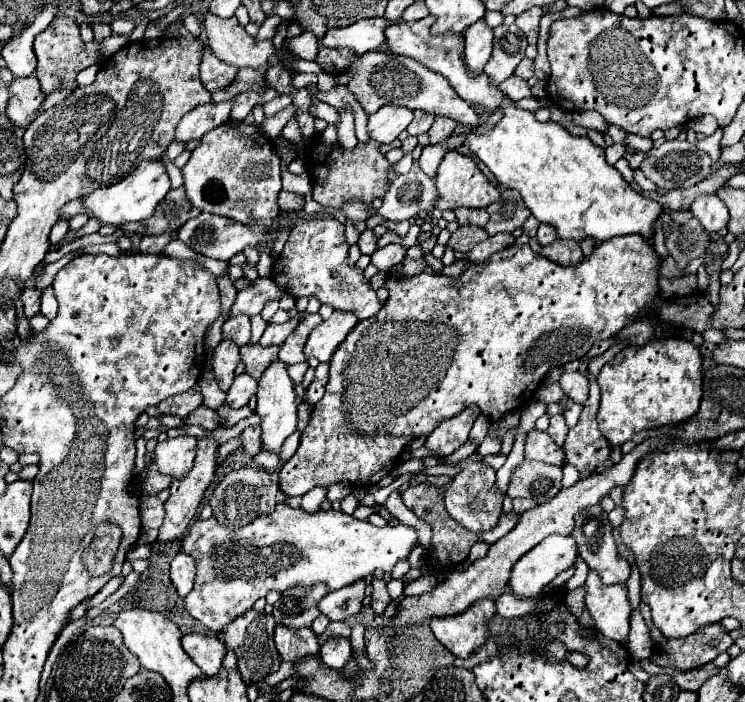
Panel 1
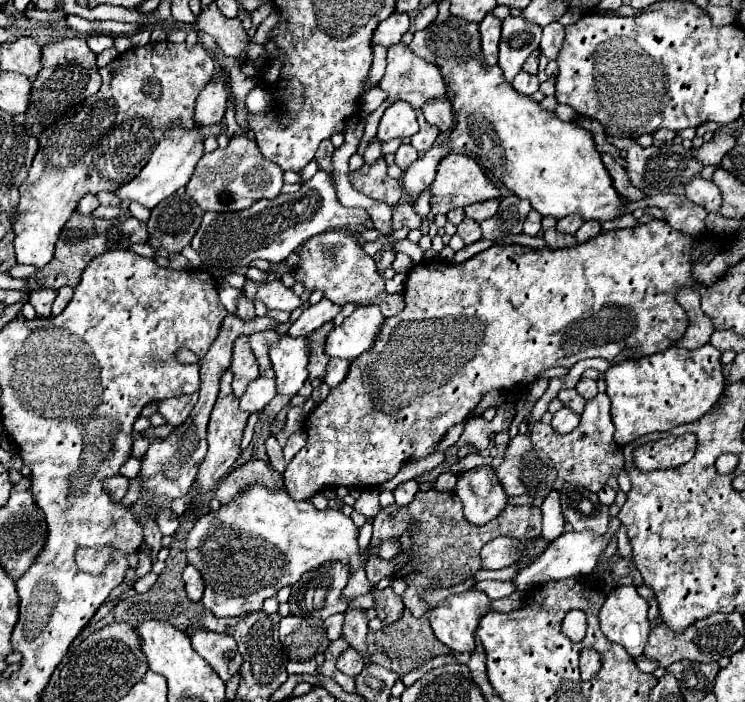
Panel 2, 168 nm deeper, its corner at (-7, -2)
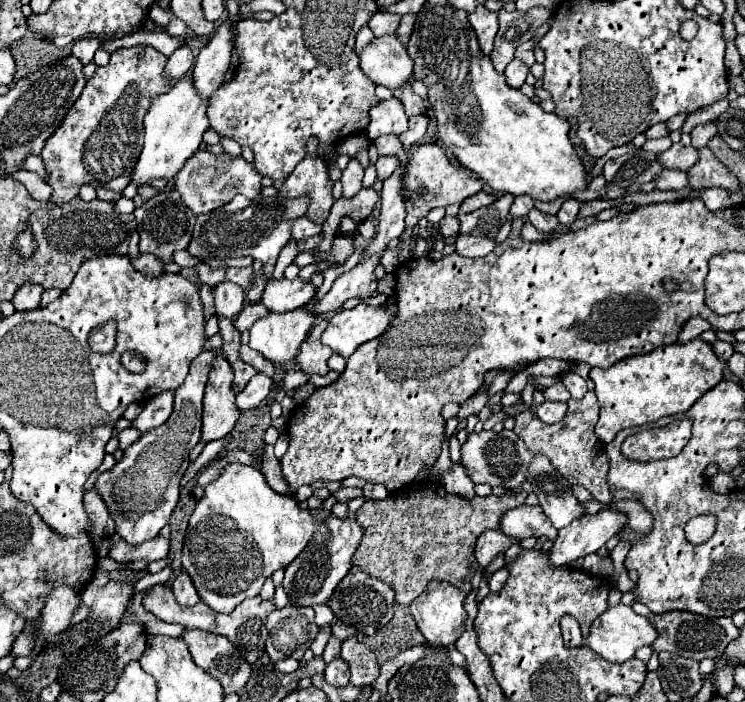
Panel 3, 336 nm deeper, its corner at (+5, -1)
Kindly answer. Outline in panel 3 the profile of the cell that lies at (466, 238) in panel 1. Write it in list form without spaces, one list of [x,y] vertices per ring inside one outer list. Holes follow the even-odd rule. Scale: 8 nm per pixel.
[[[444,216],[442,220],[440,220],[440,234],[446,238],[446,236],[454,236],[454,234],[458,234],[458,228],[460,228],[460,222],[458,222],[458,218],[454,218],[454,216]]]

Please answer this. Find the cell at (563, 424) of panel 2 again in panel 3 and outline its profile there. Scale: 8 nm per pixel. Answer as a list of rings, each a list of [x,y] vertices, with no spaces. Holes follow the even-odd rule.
[[[544,402],[538,406],[536,410],[538,418],[544,422],[544,424],[556,424],[560,418],[564,418],[566,414],[566,404],[564,402]]]

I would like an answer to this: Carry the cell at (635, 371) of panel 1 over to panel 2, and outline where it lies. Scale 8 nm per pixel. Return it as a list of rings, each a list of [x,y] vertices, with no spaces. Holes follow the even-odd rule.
[[[672,345],[654,355],[626,359],[612,365],[604,373],[604,379],[608,387],[606,393],[612,401],[612,423],[616,427],[614,441],[618,445],[632,443],[646,433],[668,431],[676,425],[700,419],[714,407],[724,391],[720,351],[712,345],[694,351]]]

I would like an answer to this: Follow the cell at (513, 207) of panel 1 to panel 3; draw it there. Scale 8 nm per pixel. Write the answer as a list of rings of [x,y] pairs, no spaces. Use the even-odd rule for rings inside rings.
[[[504,194],[500,200],[496,200],[496,204],[488,208],[480,208],[470,214],[458,214],[460,234],[496,238],[500,226],[508,220],[508,210],[512,200],[514,200],[512,194]]]

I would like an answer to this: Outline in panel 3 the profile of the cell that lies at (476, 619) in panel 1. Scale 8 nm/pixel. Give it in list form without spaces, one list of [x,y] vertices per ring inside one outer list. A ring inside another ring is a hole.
[[[432,580],[428,588],[410,604],[410,614],[416,620],[416,626],[424,634],[426,642],[438,644],[438,646],[452,646],[464,628],[466,610],[464,610],[464,592],[448,582],[436,582]]]

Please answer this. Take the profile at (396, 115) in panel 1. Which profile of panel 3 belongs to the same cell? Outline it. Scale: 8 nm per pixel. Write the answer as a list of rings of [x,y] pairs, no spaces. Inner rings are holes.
[[[390,98],[384,102],[378,102],[370,108],[370,124],[366,130],[366,136],[370,140],[376,140],[382,134],[402,134],[408,130],[408,116],[404,114],[404,106],[398,98]]]

